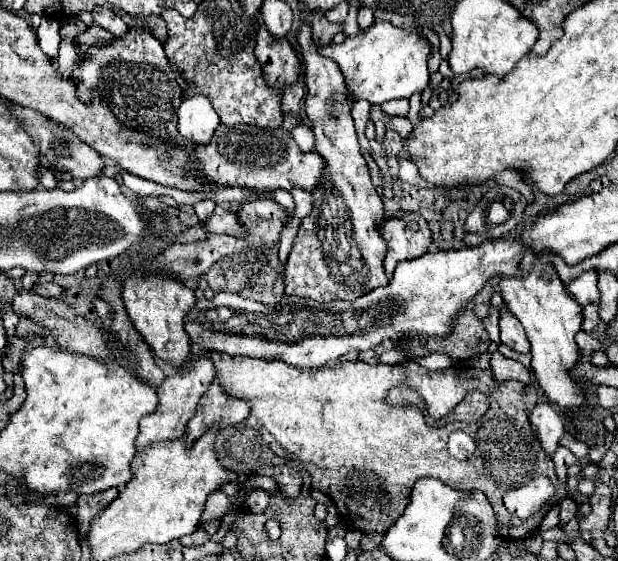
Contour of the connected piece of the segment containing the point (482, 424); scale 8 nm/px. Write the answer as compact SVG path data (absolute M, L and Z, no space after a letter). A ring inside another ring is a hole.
M211 352L211 360L213 360L213 364L215 364L215 370L217 370L217 378L219 378L219 382L223 382L223 388L225 388L225 390L227 390L227 394L231 394L231 396L237 396L237 398L243 398L243 400L247 400L247 402L249 402L249 404L251 404L251 412L249 412L249 416L247 416L247 418L245 418L245 422L243 422L243 424L247 424L247 426L251 426L251 428L253 428L253 430L257 430L257 432L259 432L259 434L261 434L261 440L263 440L263 442L267 442L267 444L269 444L269 446L277 446L277 448L279 448L279 446L281 446L281 448L283 448L283 450L285 450L285 452L283 452L283 454L279 454L279 456L281 456L281 457L284 457L284 458L285 458L285 459L288 459L288 458L290 458L290 459L296 459L296 460L300 460L300 462L301 462L301 463L302 463L302 464L303 464L303 466L304 466L304 468L305 468L305 469L306 469L306 470L307 470L307 471L308 471L308 472L309 472L309 474L310 474L310 475L311 475L311 478L313 478L313 488L317 488L317 490L323 490L323 492L325 492L325 494L329 494L329 498L331 498L331 500L333 500L333 502L335 502L335 506L337 506L337 510L339 510L339 514L341 514L341 518L343 518L343 522L347 522L347 524L349 524L349 526L353 526L353 528L355 528L355 530L361 530L361 532L363 532L363 534L367 534L367 532L385 532L385 530L387 530L387 528L389 528L389 526L391 526L391 524L393 524L393 522L395 522L395 520L397 520L397 518L399 518L399 516L401 516L401 514L403 514L403 510L405 510L405 508L407 508L407 504L409 504L409 494L411 494L411 488L413 488L413 484L415 484L415 480L417 480L417 478L423 478L423 476L435 476L435 478L439 478L439 480L443 480L443 482L445 482L445 484L447 484L447 486L453 486L453 488L457 488L457 490L467 490L467 488L477 488L477 490L483 490L483 492L485 492L485 496L487 496L487 500L489 500L489 502L491 502L491 506L493 506L493 510L495 510L495 516L497 516L497 522L501 522L501 524L503 524L503 518L505 518L505 516L507 516L507 512L503 512L503 494L505 494L505 492L507 492L507 490L511 490L511 488L519 488L519 486L523 486L523 484L527 484L527 482L529 482L529 480L531 480L531 478L533 478L533 476L535 476L535 474L543 474L543 476L547 476L547 478L549 478L549 479L550 479L550 480L551 480L551 481L552 481L552 482L553 482L553 484L555 484L555 488L556 488L556 492L555 492L555 495L554 495L554 497L553 497L553 498L556 498L556 502L560 502L560 501L561 501L561 500L562 500L562 499L563 499L563 498L565 498L565 497L566 497L566 496L567 496L567 485L566 485L566 484L563 484L563 483L561 483L561 482L559 482L559 481L558 481L558 478L557 478L557 476L556 476L556 473L555 473L555 468L554 468L554 464L553 464L553 462L551 462L551 458L549 458L549 456L547 456L547 454L545 454L545 452L543 452L543 450L541 450L541 444L539 444L539 438L537 438L537 436L535 436L535 432L533 432L533 430L531 430L531 424L529 424L529 418L527 418L527 412L525 412L525 390L527 390L527 384L523 384L523 382L517 382L517 380L511 380L511 382L505 382L505 384L497 384L497 382L496 382L496 381L495 381L495 380L494 380L494 378L493 378L493 376L492 376L492 373L491 373L491 371L490 371L490 370L489 370L489 369L486 369L486 370L483 370L483 369L481 369L481 368L473 368L473 367L471 367L471 366L462 366L462 365L458 365L458 366L453 366L453 368L447 368L447 370L437 370L437 372L431 372L431 370L427 370L427 368L423 368L423 366L419 366L419 364L417 364L417 362L409 362L409 364L396 364L396 365L386 365L386 364L379 364L379 363L376 363L376 364L371 364L371 363L367 363L367 362L364 362L364 361L361 361L361 360L357 360L357 361L356 361L356 362L355 362L355 361L350 361L350 360L348 360L348 361L344 361L344 362L343 362L343 364L333 364L333 366L325 366L325 368L319 368L319 370L299 370L299 368L297 368L297 366L287 366L287 364L285 364L285 362L279 362L279 360L257 360L257 358L229 358L229 356L223 356L223 354L215 354L215 352ZM401 382L405 382L405 384L407 384L407 386L411 386L411 388L415 388L415 390L417 390L417 392L419 392L419 394L421 394L421 396L423 396L423 400L425 400L425 404L427 404L427 410L429 410L429 416L431 416L431 418L435 418L435 420L441 420L441 418L445 418L445 416L447 416L447 414L449 414L449 412L451 412L451 410L453 410L453 408L455 408L455 406L457 406L457 405L458 405L458 404L459 404L459 402L461 402L461 400L463 400L463 398L465 398L465 394L467 394L467 392L469 392L469 390L479 390L479 391L482 391L482 392L483 392L483 393L484 393L484 394L486 394L486 395L487 395L487 396L488 396L488 397L490 397L490 395L491 395L491 398L489 398L489 404L491 404L491 408L493 408L493 410L487 410L487 412L485 412L485 414L483 414L483 416L481 416L481 418L479 418L479 420L477 420L477 422L475 422L475 424L461 424L461 422L453 422L453 424L445 424L445 426L439 426L439 428L433 428L433 426L429 426L429 424L427 424L427 422L425 422L425 418L423 418L423 412L421 412L421 408L419 408L419 406L413 406L413 404L409 404L409 406L391 406L391 404L387 404L387 400L385 400L385 396L387 396L387 388L391 388L391 386L395 386L395 384L401 384Z

